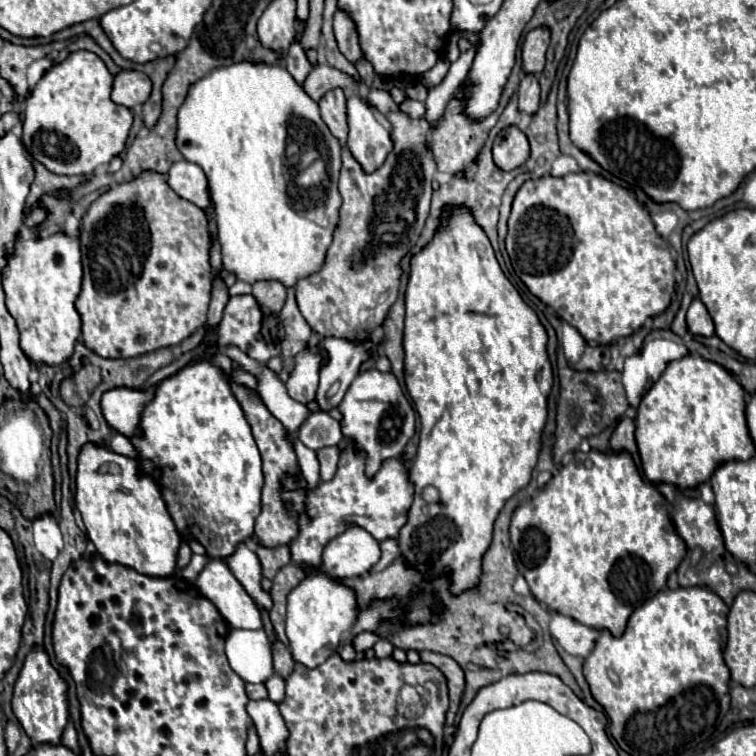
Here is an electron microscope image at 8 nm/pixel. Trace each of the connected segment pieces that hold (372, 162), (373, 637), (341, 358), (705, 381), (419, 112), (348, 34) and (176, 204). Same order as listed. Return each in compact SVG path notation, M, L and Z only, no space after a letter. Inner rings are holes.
M357 94L347 98L347 148L351 156L361 164L363 172L375 172L385 162L385 156L393 150L389 130L375 116L371 108Z
M361 632L361 634L357 634L357 636L351 640L351 646L353 646L355 652L365 652L365 650L373 648L377 640L379 640L377 634L373 634L373 632Z
M312 332L312 339L327 350L327 362L321 368L321 380L319 380L319 388L317 388L317 402L319 402L323 412L329 412L331 408L337 408L341 404L349 384L357 378L357 374L361 370L361 364L377 354L379 342L373 340L373 336L367 336L365 340L345 340L345 338L325 338L315 332ZM335 382L339 382L339 390L333 392Z
M691 354L671 362L661 378L643 394L635 418L635 440L645 478L653 484L665 482L681 490L707 482L729 460L749 460L755 456L753 440L745 424L745 390L723 366Z
M407 98L405 102L401 102L399 108L401 108L401 112L405 112L407 116L413 116L413 120L419 120L419 118L425 114L425 104L421 104L421 102L417 102L417 100L411 100L411 98Z
M337 10L333 28L335 28L335 38L337 38L337 46L339 46L341 54L351 64L357 64L361 60L361 48L357 42L357 30L355 30L353 20L343 10Z
M145 172L133 182L109 188L87 210L81 226L83 288L75 302L83 320L83 344L103 358L133 358L179 344L207 322L211 284L211 238L205 212L167 186L167 176Z

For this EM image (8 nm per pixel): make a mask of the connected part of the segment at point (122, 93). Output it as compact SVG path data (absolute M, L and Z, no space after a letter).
M121 70L113 80L111 100L127 108L143 104L149 98L149 94L151 94L151 80L147 78L145 72Z

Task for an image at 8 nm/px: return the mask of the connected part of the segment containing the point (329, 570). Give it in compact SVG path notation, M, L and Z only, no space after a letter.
M349 526L323 550L323 572L333 578L365 574L381 558L379 542L363 528Z

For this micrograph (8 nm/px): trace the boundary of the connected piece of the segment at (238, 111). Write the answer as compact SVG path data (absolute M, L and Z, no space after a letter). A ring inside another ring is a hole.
M239 62L227 68L215 68L209 76L191 86L185 104L179 110L177 128L177 146L181 154L189 162L199 164L207 174L215 202L215 218L219 224L223 266L227 272L249 284L259 280L275 280L285 288L291 288L297 284L297 280L321 270L327 248L333 240L333 230L339 222L341 196L337 192L337 180L341 170L341 144L321 120L317 102L303 92L303 88L283 66ZM289 138L325 138L325 164L329 164L329 196L325 196L325 214L329 220L327 228L321 228L313 220L301 220L301 216L293 212L293 204L289 204L289 194L285 192L285 150Z

